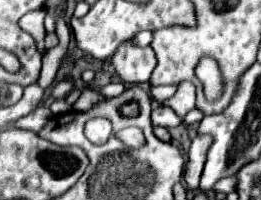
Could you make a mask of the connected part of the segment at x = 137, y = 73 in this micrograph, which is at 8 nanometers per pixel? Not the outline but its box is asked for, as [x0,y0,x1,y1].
[112,42,156,84]

